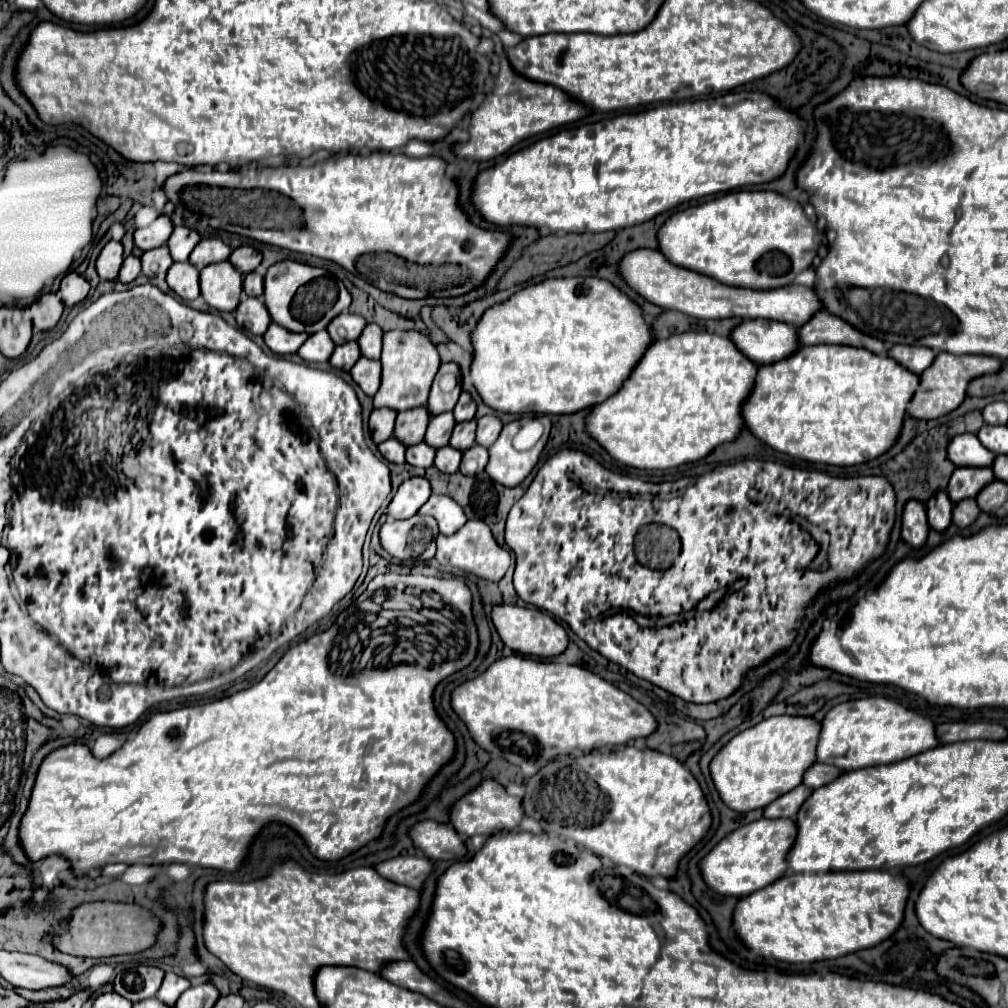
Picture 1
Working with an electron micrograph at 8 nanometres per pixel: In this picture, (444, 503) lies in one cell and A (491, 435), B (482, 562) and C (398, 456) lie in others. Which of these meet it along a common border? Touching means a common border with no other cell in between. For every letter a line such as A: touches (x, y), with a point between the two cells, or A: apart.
A: apart
B: touches (455, 531)
C: apart

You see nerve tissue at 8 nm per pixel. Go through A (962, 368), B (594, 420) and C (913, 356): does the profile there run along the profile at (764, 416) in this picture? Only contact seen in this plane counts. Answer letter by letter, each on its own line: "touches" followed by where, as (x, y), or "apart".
A: touches (913, 395)
B: touches (747, 397)
C: touches (902, 365)

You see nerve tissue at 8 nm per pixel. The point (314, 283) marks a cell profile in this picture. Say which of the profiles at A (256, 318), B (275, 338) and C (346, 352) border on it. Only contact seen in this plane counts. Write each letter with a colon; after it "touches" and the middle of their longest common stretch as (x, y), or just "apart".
A: touches (267, 309)
B: touches (289, 329)
C: apart

